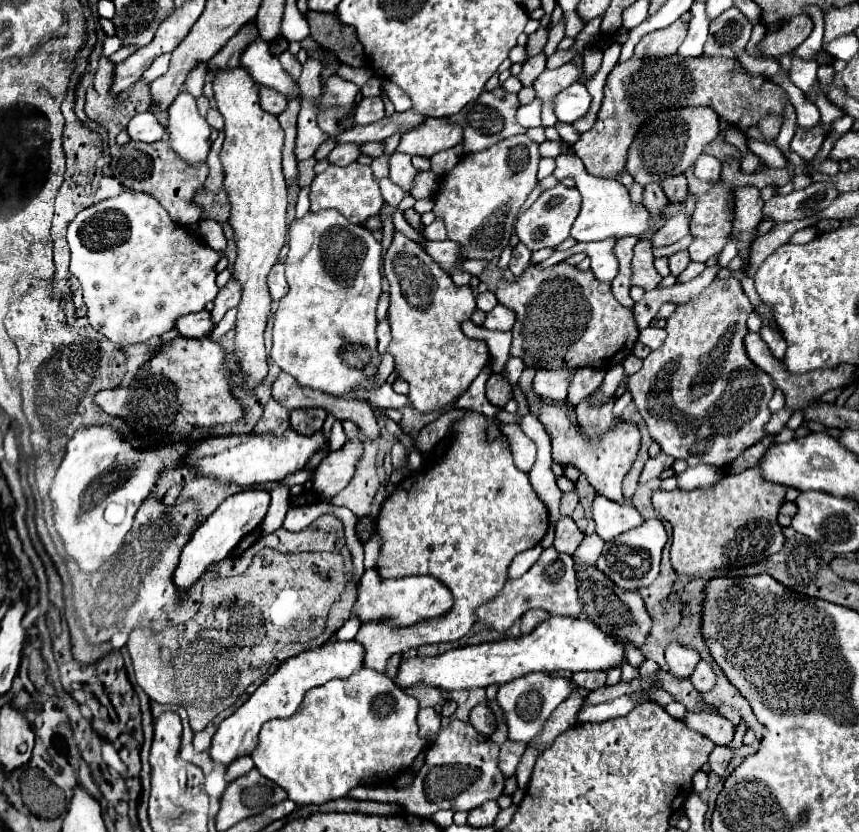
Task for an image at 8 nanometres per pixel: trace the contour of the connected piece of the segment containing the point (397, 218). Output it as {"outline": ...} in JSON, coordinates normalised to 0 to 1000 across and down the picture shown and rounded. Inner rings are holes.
{"outline":[[[460,254],[460,258],[458,258],[458,270],[460,270],[460,275],[462,278],[467,278],[469,282],[474,282],[476,287],[481,287],[481,290],[492,290],[488,282],[485,282],[485,278],[471,266],[471,261],[469,261],[469,256],[467,254]]]}

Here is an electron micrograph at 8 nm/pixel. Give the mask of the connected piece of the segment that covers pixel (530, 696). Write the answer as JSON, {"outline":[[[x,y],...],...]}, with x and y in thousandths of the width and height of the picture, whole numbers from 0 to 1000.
{"outline":[[[616,809],[609,811],[590,823],[581,826],[579,833],[579,845],[583,847],[586,857],[590,859],[590,871],[593,871],[593,888],[616,893],[632,874],[637,862],[644,857],[644,852],[660,840],[672,828],[667,816],[662,814],[641,814],[637,809]]]}

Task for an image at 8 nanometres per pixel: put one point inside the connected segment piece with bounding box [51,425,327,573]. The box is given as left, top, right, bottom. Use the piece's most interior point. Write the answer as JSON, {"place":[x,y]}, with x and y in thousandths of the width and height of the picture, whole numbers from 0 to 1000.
{"place":[120,576]}

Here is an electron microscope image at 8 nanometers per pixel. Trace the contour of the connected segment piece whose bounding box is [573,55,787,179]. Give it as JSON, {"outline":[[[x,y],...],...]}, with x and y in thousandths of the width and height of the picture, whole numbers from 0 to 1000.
{"outline":[[[790,66],[758,73],[732,71],[728,76],[718,76],[707,93],[704,117],[693,150],[676,160],[674,169],[667,174],[667,181],[672,181],[669,186],[676,189],[688,210],[714,215],[728,203],[728,184],[737,169],[735,138],[756,131],[828,126],[837,141],[844,141],[860,155],[881,150],[881,145],[893,136],[912,138],[912,119],[916,117],[914,109],[886,90],[849,90],[853,78],[856,73],[844,69],[793,71]]]}

